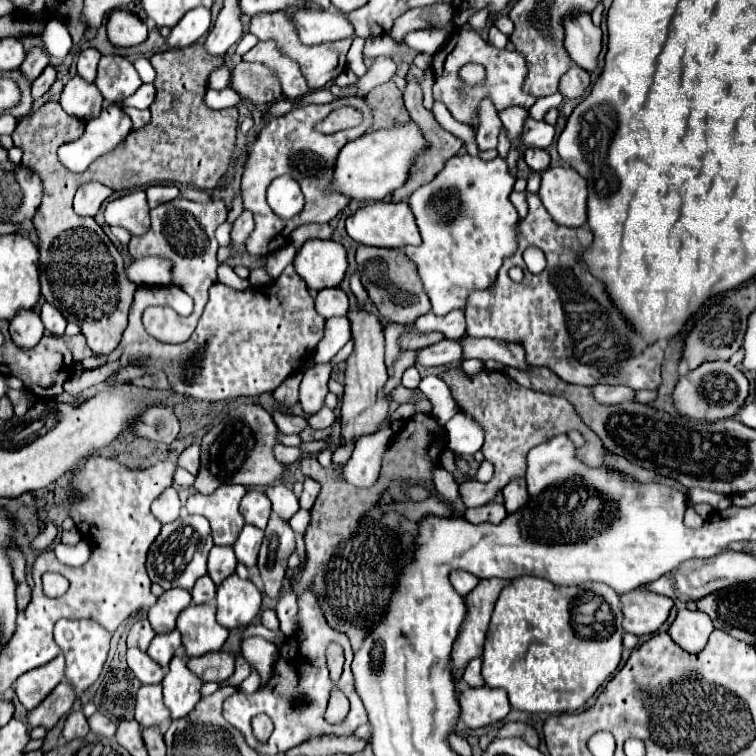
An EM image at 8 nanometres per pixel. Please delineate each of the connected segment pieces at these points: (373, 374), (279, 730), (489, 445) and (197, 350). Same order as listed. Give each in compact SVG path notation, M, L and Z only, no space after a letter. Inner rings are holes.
M354 309L348 313L352 323L352 339L354 339L354 353L346 359L346 383L344 383L344 397L340 407L340 425L342 425L342 445L350 445L352 441L372 435L380 429L380 425L388 419L390 401L384 393L384 385L388 381L388 371L384 363L384 337L382 337L382 323L370 311Z
M306 591L300 599L298 599L298 607L300 607L300 627L298 633L290 639L288 645L284 645L280 649L280 661L276 665L276 671L270 679L270 683L256 691L254 695L244 695L242 691L236 691L234 695L230 695L224 701L224 719L228 723L232 723L238 731L242 731L242 735L246 737L246 741L262 755L276 755L276 753L284 753L292 747L296 747L298 743L306 741L306 737L314 737L318 733L334 733L334 735L352 735L356 731L356 727L368 723L366 717L366 709L360 701L360 697L354 693L354 679L350 673L350 663L352 663L352 649L348 643L348 637L344 633L338 633L336 629L330 629L330 625L326 625L326 619L322 617L322 611L318 609L316 603L316 595L312 591ZM328 643L338 643L342 645L342 649L346 651L346 661L344 661L344 673L340 677L338 687L344 691L344 695L350 701L350 713L348 717L338 723L338 725L330 725L324 719L326 713L326 705L328 705L328 697L330 697L330 689L332 689L332 681L328 675L328 665L326 665L326 647ZM296 699L306 699L306 707L304 709L296 709ZM256 713L266 713L272 723L274 723L274 731L270 735L270 739L266 743L258 741L252 733L250 727L250 719Z
M448 369L444 373L444 381L452 389L460 409L472 415L484 427L486 441L482 445L482 453L490 463L494 463L494 477L488 483L468 481L460 485L460 497L466 507L480 507L492 501L498 487L504 487L514 477L526 475L526 455L534 445L540 445L550 437L568 433L572 429L578 429L586 437L586 445L578 449L578 457L590 467L606 467L602 459L602 441L590 429L586 429L566 399L520 387L504 371L484 369L478 375L468 377L462 369Z
M288 265L270 289L256 289L256 293L236 291L224 283L214 283L210 287L210 299L204 307L196 331L188 341L180 345L162 343L144 331L142 313L150 306L169 306L178 314L188 316L193 311L193 300L175 285L138 287L130 309L130 323L120 341L120 347L124 349L120 357L122 369L112 375L112 381L134 383L140 387L166 387L178 395L190 395L194 399L204 399L204 401L224 401L224 399L236 399L240 395L256 397L274 391L286 377L300 371L298 361L302 359L302 355L306 359L322 341L324 323L326 323L326 319L318 315L314 299L308 293L304 279L294 271L294 265Z

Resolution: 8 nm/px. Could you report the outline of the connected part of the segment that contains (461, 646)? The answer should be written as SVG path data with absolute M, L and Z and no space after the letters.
M482 579L480 585L476 585L476 589L466 597L468 615L454 643L450 661L452 669L466 667L474 657L482 655L482 645L494 609L494 601L498 599L498 593L502 591L504 585L508 585L508 581L504 579Z

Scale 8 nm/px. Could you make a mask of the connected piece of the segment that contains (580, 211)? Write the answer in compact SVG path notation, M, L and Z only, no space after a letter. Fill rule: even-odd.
M572 167L546 169L538 195L558 225L582 227L586 223L588 183Z

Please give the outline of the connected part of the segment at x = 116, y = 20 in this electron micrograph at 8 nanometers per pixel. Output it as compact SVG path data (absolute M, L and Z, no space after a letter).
M118 9L108 17L108 39L116 47L134 47L146 41L148 29L142 19L126 9Z

